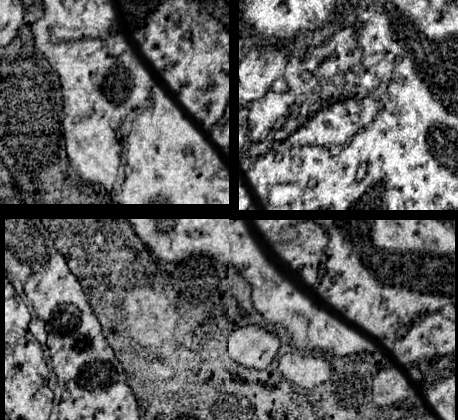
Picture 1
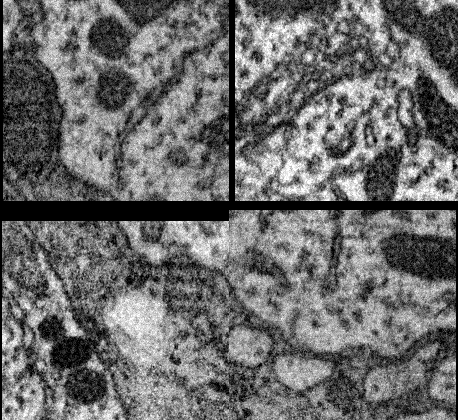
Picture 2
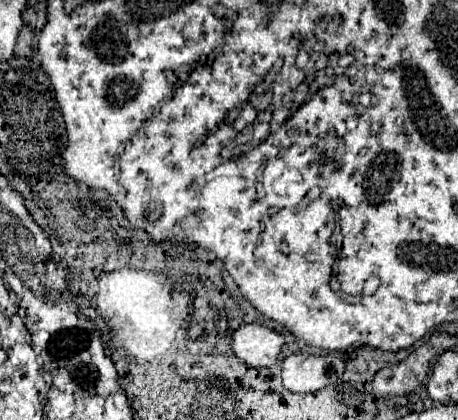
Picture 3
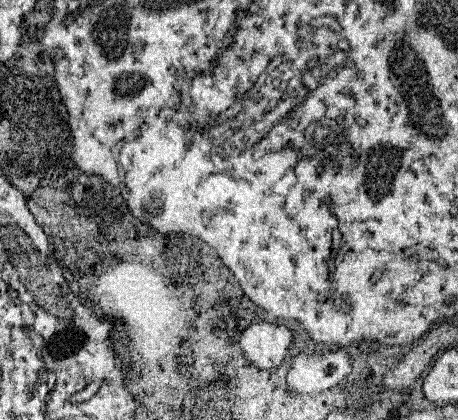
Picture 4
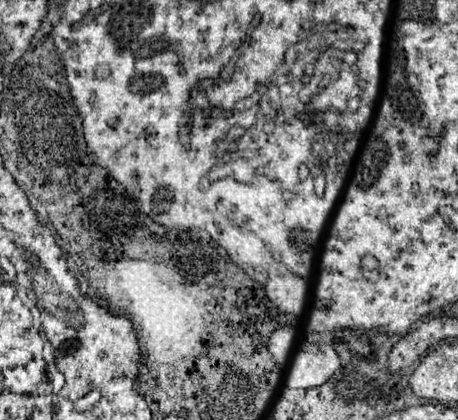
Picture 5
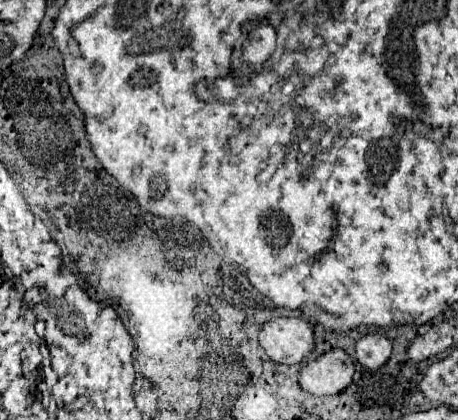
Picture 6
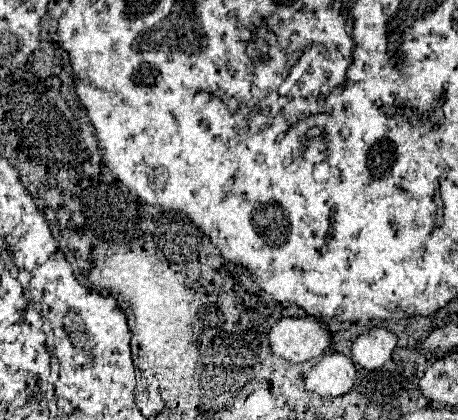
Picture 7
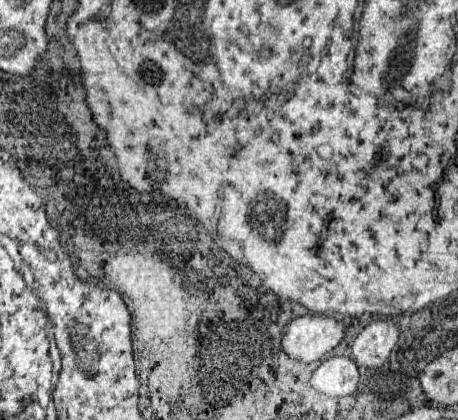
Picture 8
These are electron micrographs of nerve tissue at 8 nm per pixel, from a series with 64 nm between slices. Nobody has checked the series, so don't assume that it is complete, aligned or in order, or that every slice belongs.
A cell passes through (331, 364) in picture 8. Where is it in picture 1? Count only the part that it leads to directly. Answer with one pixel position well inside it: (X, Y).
(309, 372)

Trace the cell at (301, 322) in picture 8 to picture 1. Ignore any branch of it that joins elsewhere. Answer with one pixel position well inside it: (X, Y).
(253, 347)

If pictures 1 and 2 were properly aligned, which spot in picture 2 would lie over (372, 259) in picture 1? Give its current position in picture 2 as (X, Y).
(383, 241)

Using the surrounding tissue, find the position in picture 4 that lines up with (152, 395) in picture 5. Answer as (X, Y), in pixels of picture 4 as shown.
(140, 391)

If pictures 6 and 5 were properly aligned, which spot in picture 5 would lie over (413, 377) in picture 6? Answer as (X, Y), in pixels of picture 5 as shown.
(401, 373)

